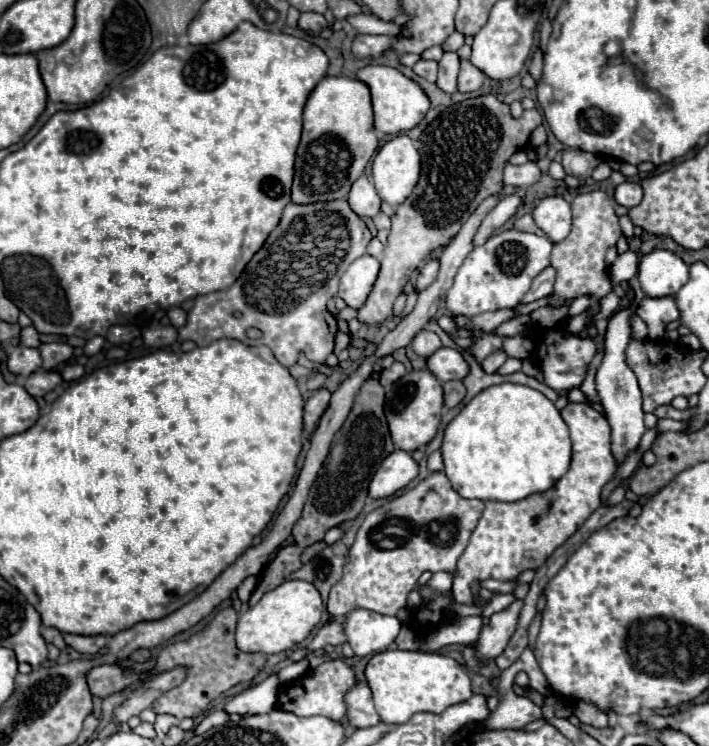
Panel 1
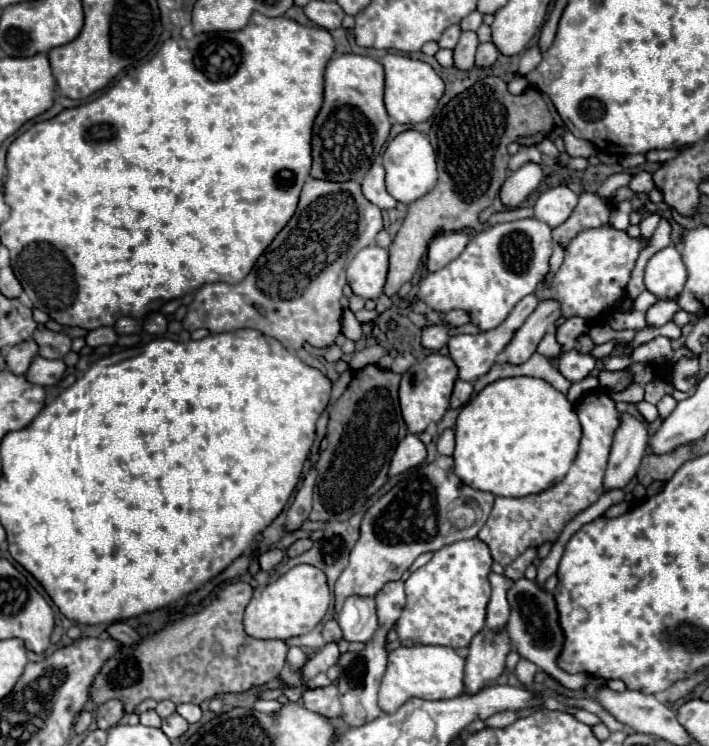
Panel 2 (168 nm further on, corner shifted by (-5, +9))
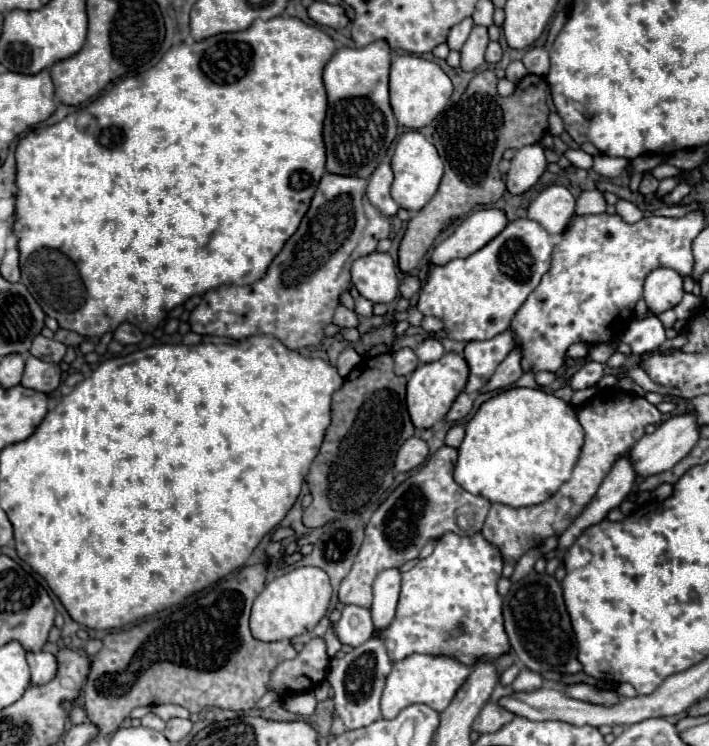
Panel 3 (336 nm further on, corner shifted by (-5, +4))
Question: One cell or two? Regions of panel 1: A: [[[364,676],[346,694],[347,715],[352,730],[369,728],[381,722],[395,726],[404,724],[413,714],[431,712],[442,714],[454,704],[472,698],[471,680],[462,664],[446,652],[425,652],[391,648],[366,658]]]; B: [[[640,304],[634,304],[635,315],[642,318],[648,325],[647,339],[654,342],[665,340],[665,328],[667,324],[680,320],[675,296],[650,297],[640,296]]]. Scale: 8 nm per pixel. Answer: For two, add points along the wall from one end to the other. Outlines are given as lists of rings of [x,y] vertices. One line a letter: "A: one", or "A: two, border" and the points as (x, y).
A: two, border (362, 679), (369, 688), (373, 705), (381, 720)
B: one

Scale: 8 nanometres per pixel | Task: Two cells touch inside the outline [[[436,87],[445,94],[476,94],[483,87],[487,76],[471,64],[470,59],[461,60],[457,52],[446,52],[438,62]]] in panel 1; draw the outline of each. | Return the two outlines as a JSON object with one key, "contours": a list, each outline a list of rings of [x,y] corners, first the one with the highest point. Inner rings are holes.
{"contours":[[[[446,52],[438,62],[436,87],[445,94],[457,92],[457,76],[459,75],[461,58],[457,52]]],[[[470,59],[461,60],[459,75],[457,76],[457,91],[461,94],[476,94],[483,87],[487,76],[482,75],[478,68],[471,64]]]]}

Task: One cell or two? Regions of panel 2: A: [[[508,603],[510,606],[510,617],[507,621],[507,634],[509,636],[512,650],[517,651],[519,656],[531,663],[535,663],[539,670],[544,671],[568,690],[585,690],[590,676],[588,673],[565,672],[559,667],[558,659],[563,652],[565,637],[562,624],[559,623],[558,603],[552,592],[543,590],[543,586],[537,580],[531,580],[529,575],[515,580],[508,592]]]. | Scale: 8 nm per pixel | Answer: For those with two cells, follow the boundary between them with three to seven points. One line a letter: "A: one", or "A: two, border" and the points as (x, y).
A: one

